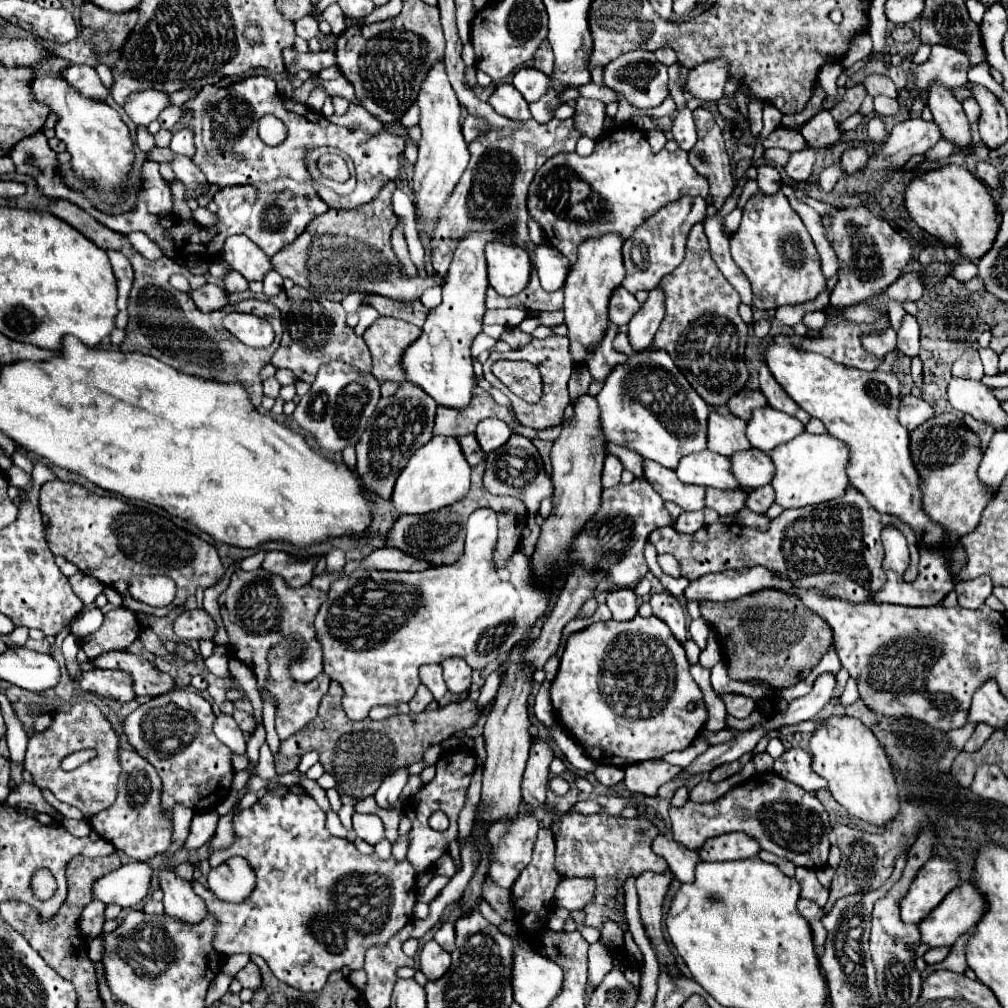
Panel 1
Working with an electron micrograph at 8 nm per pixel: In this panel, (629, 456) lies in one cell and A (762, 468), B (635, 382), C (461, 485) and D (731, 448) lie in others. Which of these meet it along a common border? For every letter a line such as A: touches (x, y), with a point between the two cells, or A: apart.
A: apart
B: touches (628, 448)
C: apart
D: apart

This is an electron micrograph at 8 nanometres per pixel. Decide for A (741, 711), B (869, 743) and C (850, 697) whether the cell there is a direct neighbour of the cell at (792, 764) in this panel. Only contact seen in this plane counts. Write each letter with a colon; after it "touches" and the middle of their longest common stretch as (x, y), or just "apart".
A: apart
B: touches (815, 770)
C: apart

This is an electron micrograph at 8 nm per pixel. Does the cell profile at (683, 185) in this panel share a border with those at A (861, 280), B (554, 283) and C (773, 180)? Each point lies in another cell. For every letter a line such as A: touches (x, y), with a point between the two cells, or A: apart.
A: apart
B: touches (559, 251)
C: apart

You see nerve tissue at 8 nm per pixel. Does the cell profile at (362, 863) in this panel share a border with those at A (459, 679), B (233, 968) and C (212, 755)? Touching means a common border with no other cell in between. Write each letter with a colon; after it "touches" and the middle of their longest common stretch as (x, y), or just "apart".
A: apart
B: touches (237, 953)
C: apart

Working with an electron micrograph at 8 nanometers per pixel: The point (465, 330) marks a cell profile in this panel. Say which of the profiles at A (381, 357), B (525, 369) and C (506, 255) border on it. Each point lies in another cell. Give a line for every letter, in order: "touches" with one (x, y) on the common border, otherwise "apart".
A: touches (403, 352)
B: apart
C: touches (485, 255)

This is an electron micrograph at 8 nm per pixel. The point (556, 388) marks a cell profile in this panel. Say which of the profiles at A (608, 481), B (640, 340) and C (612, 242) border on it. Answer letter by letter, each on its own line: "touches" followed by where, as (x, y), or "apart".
A: apart
B: apart
C: touches (568, 350)

